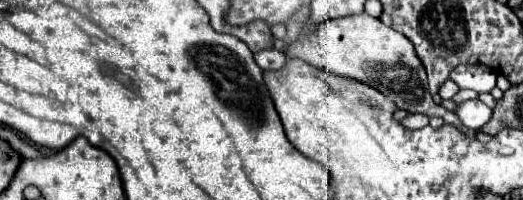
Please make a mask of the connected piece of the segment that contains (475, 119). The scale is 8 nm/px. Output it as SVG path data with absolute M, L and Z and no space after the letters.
M475 99L475 101L461 103L457 109L457 115L465 127L479 131L491 119L493 111L487 105L483 105L479 99Z

